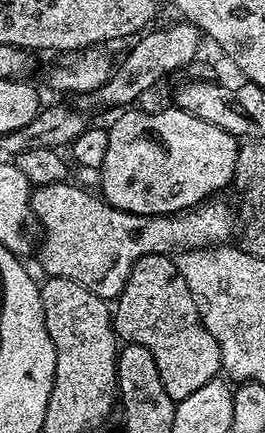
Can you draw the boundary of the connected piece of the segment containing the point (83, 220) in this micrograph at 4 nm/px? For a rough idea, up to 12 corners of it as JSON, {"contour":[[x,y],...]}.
{"contour":[[68,180],[33,190],[41,265],[116,299],[141,257],[228,242],[210,199],[167,217]]}

